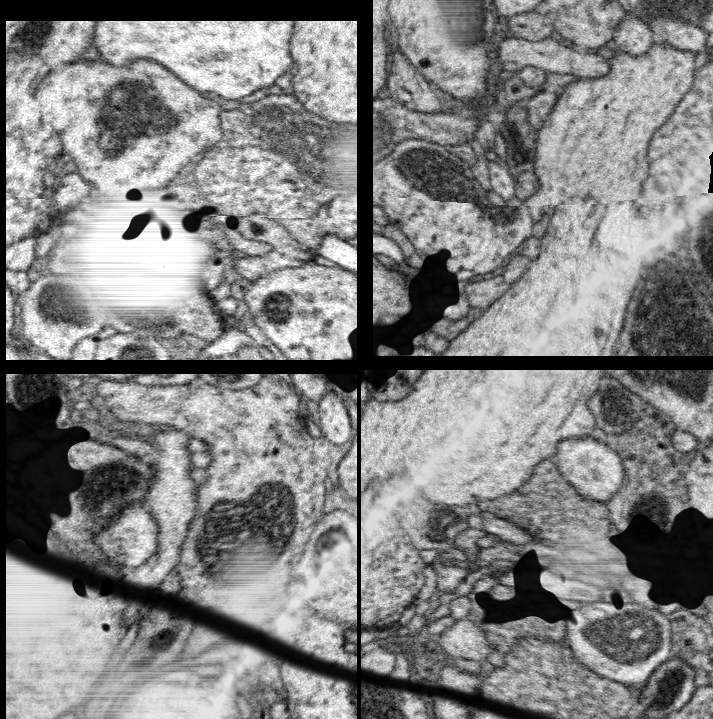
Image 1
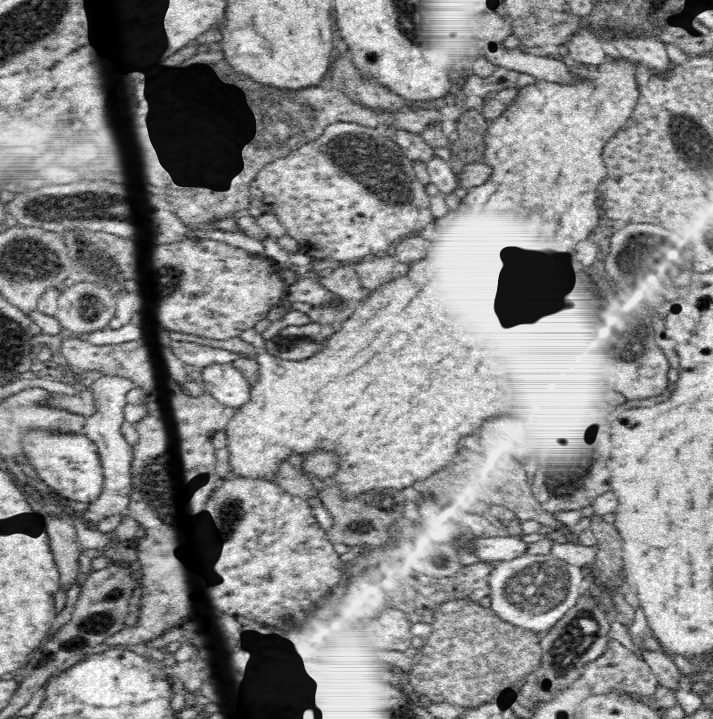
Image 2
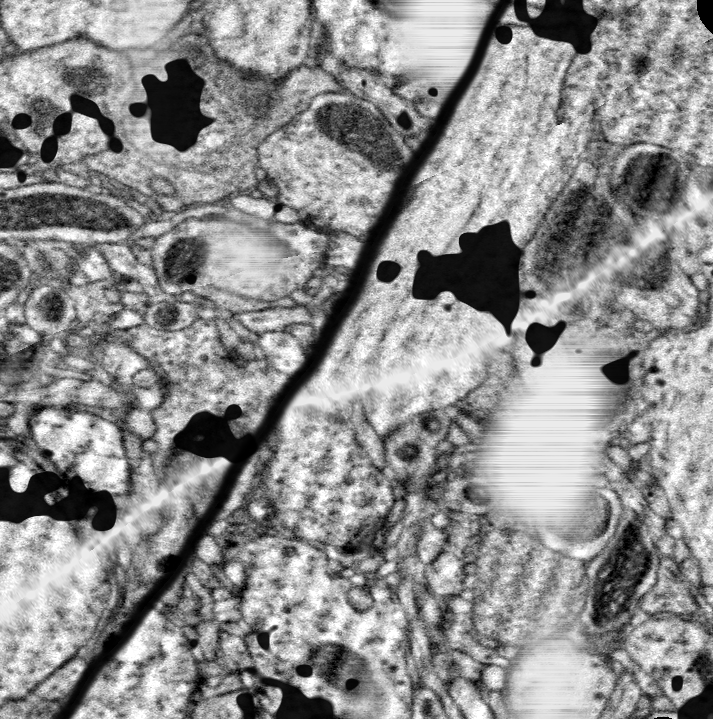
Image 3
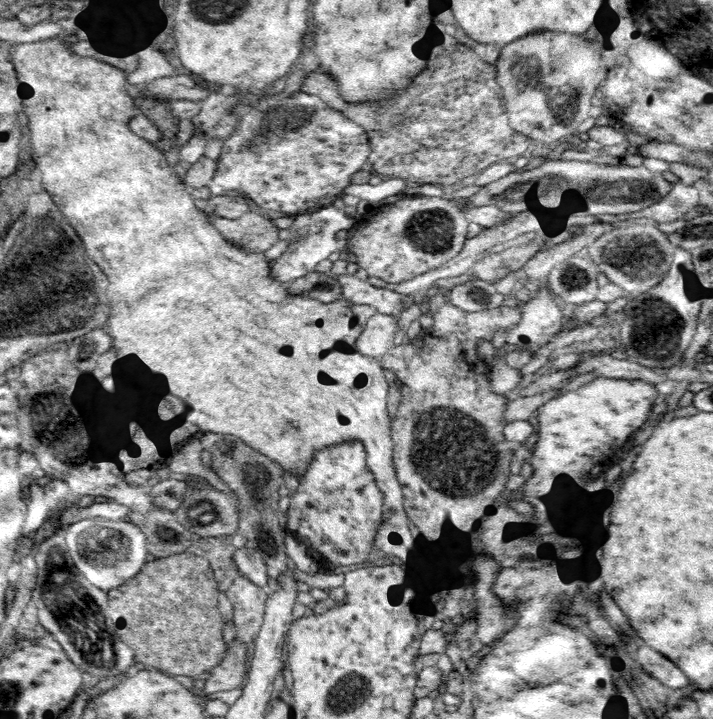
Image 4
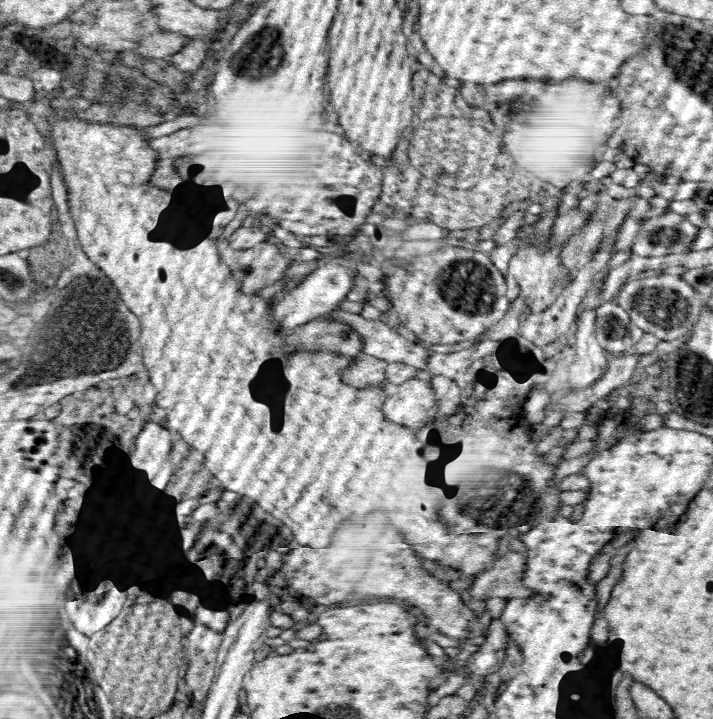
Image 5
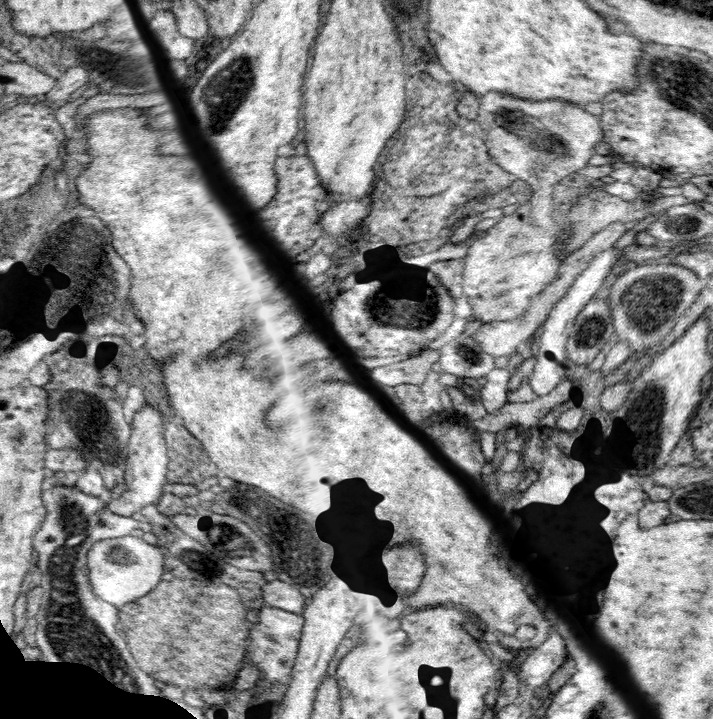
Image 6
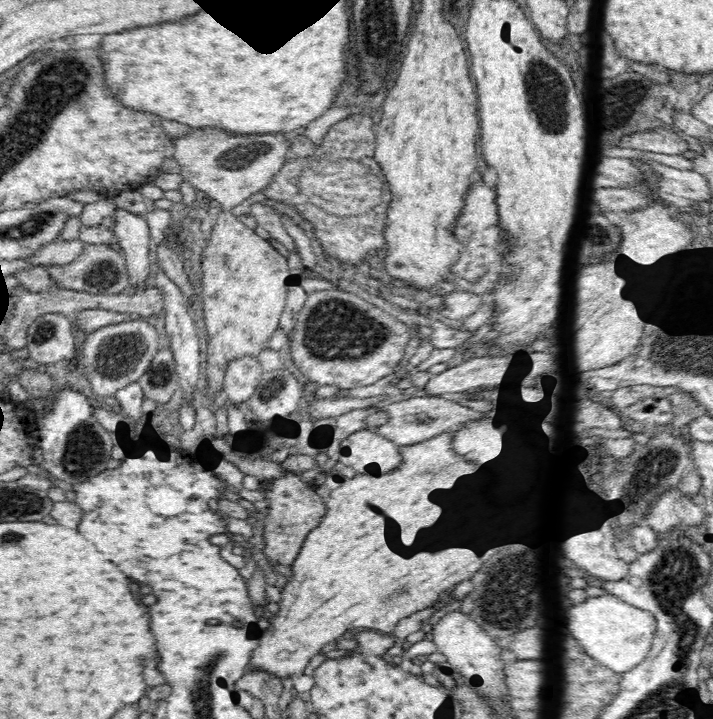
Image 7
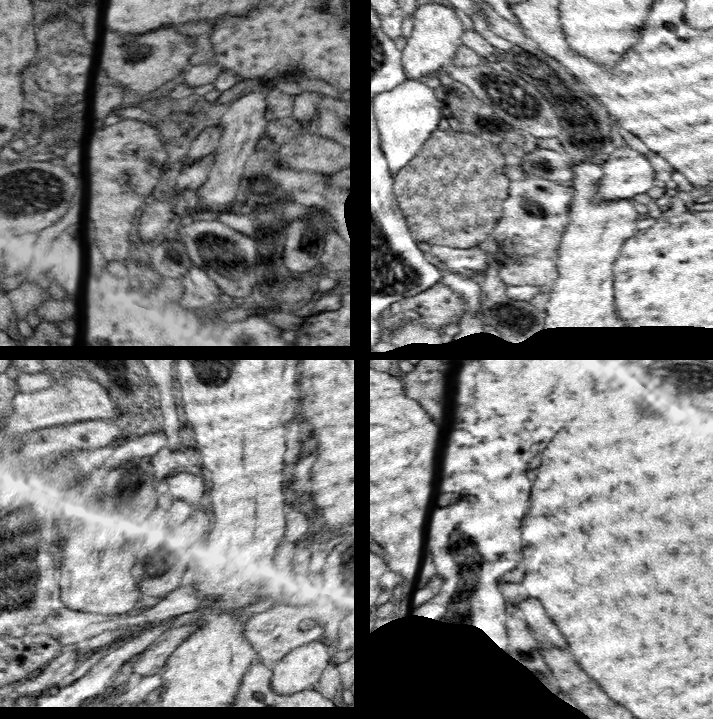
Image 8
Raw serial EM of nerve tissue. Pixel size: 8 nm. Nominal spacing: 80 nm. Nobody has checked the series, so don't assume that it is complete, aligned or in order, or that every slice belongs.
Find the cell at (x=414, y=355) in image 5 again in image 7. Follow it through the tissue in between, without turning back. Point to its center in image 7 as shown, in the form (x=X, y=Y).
(x=475, y=373)

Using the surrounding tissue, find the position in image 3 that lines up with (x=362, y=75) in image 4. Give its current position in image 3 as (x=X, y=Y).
(x=273, y=76)

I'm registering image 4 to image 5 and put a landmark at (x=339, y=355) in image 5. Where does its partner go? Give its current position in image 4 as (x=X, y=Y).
(x=315, y=304)

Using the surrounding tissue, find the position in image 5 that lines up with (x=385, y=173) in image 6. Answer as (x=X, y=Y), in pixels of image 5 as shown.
(x=414, y=160)

